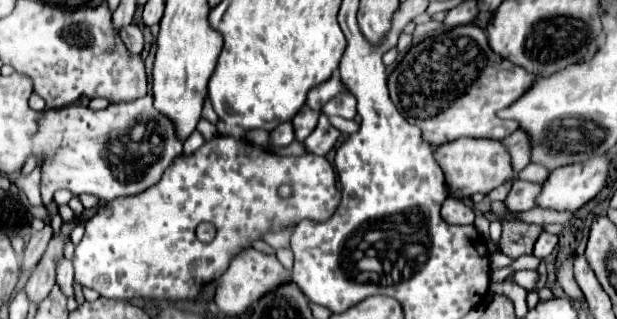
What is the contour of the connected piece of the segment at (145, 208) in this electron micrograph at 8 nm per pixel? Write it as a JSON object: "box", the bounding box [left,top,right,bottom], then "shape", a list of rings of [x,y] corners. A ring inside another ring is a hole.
{"box":[72,136,340,300],"shape":[[[218,136],[200,146],[192,156],[178,156],[174,164],[164,172],[162,180],[142,192],[142,196],[126,196],[114,200],[114,204],[102,206],[88,222],[80,244],[76,246],[72,264],[74,280],[80,286],[96,290],[110,300],[130,298],[166,298],[186,300],[196,298],[204,284],[216,280],[238,248],[248,248],[252,240],[264,232],[282,230],[286,220],[324,220],[334,214],[340,204],[340,190],[336,186],[336,174],[330,162],[322,156],[276,156],[254,148],[248,142],[238,142],[232,136]],[[278,186],[292,186],[290,198],[278,196]],[[210,222],[216,226],[212,242],[204,244],[196,238],[196,226]]]}

